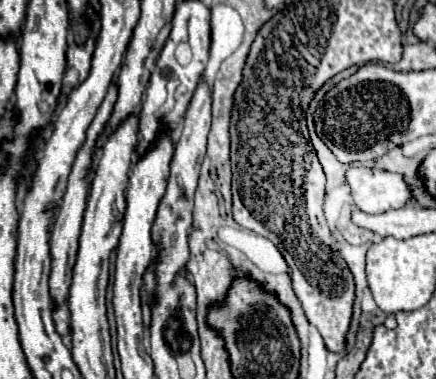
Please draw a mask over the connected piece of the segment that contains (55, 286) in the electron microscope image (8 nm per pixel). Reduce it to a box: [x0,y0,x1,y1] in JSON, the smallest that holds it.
[50,84,116,336]

